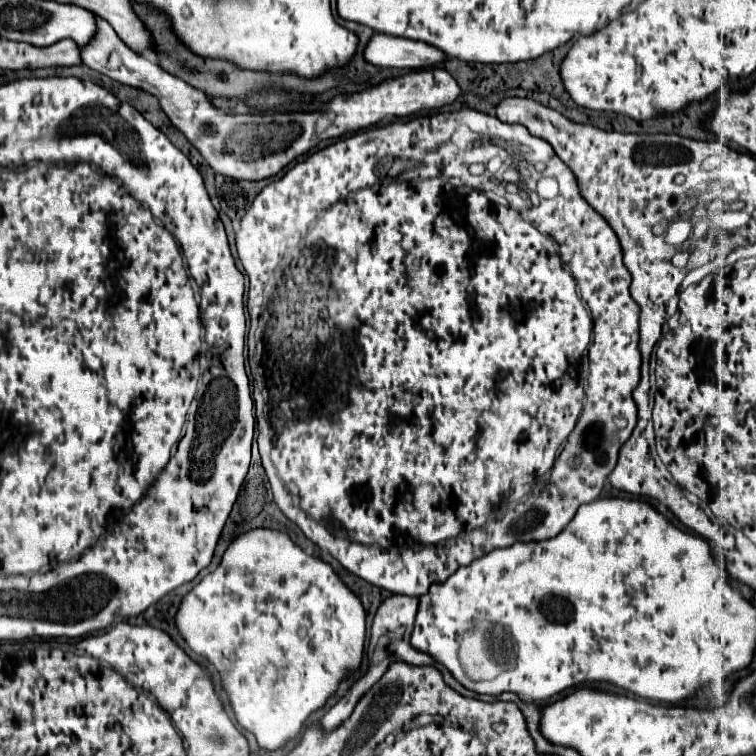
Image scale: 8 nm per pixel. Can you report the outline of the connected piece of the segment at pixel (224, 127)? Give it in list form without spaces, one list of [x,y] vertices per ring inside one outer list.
[[[96,19],[96,35],[94,39],[80,47],[82,63],[90,69],[108,75],[110,79],[140,87],[154,97],[158,97],[160,107],[172,121],[176,129],[184,133],[184,137],[200,151],[206,163],[220,175],[232,179],[246,179],[246,181],[260,181],[266,177],[276,175],[296,157],[308,153],[316,141],[312,141],[312,129],[316,125],[316,111],[296,111],[296,113],[244,113],[244,115],[230,115],[218,109],[204,91],[194,89],[192,85],[184,83],[182,79],[166,73],[154,59],[146,59],[132,51],[104,21]]]

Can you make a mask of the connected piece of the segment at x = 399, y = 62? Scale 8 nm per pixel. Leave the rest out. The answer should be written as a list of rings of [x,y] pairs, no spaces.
[[[382,33],[372,35],[366,49],[364,49],[364,61],[374,65],[374,67],[422,69],[422,67],[436,65],[436,63],[440,63],[444,59],[446,57],[442,57],[442,53],[438,53],[438,49],[430,49],[430,45],[426,45],[422,41],[410,41],[410,39],[402,39],[402,37],[394,37],[394,35],[382,35]]]

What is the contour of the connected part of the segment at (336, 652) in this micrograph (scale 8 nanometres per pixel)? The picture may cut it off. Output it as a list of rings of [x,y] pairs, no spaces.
[[[254,529],[248,533],[242,533],[240,537],[234,539],[236,545],[230,545],[222,557],[222,563],[218,565],[216,571],[208,573],[180,603],[180,609],[176,613],[176,625],[184,637],[184,641],[188,643],[188,647],[200,655],[202,659],[208,659],[210,663],[214,663],[216,671],[222,677],[222,683],[230,695],[230,703],[232,709],[236,713],[236,721],[248,729],[250,733],[256,735],[258,745],[262,749],[274,751],[278,747],[282,747],[286,741],[294,739],[304,721],[308,719],[308,715],[320,707],[324,707],[326,699],[336,691],[338,683],[352,673],[360,661],[362,661],[362,653],[364,653],[364,637],[366,637],[366,613],[364,607],[360,603],[360,599],[338,579],[338,575],[332,571],[332,567],[316,557],[306,555],[298,545],[294,545],[290,541],[290,537],[286,533],[280,531],[272,531],[272,529]]]

